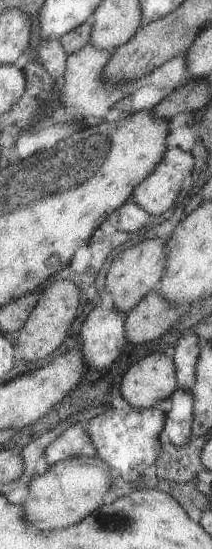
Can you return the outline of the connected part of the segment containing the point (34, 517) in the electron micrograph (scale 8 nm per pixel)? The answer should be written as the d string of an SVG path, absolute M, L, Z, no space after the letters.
M70 456L49 465L30 479L26 499L19 503L24 521L36 529L64 529L90 515L102 504L102 496L111 487L113 472L99 457Z

